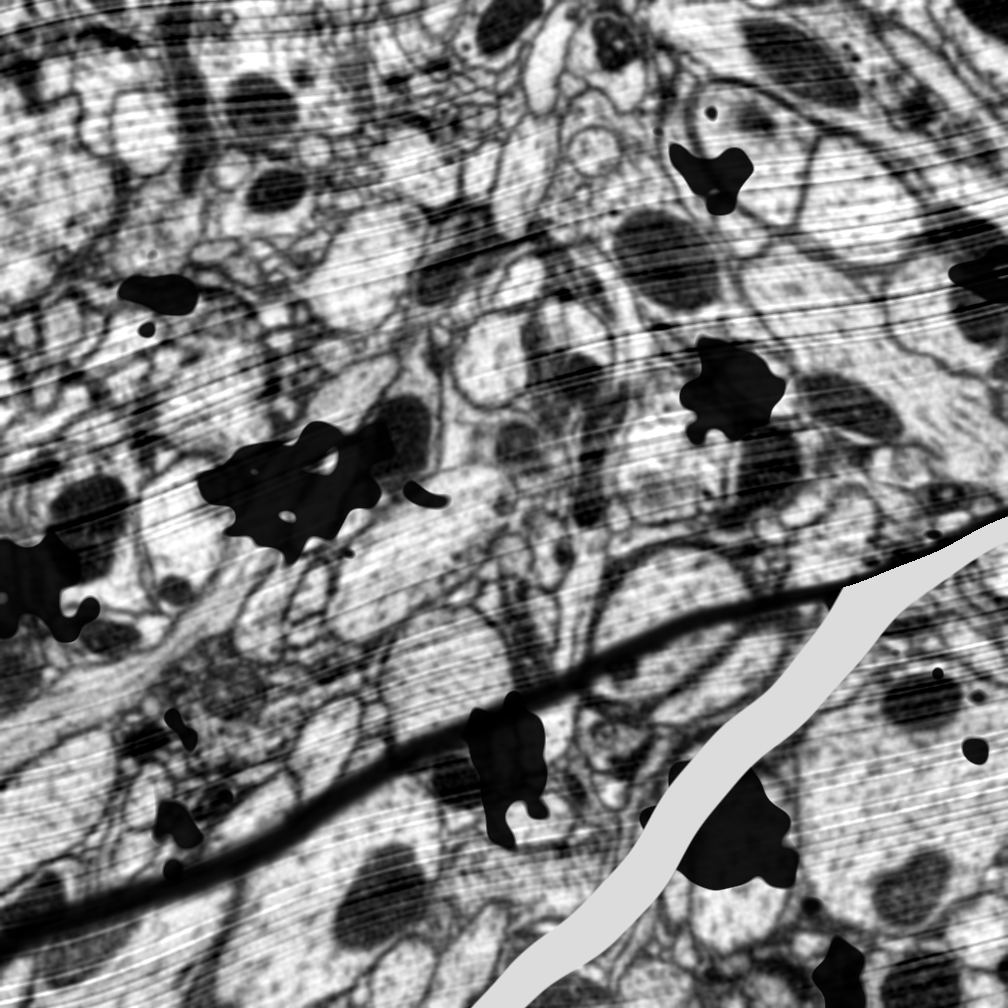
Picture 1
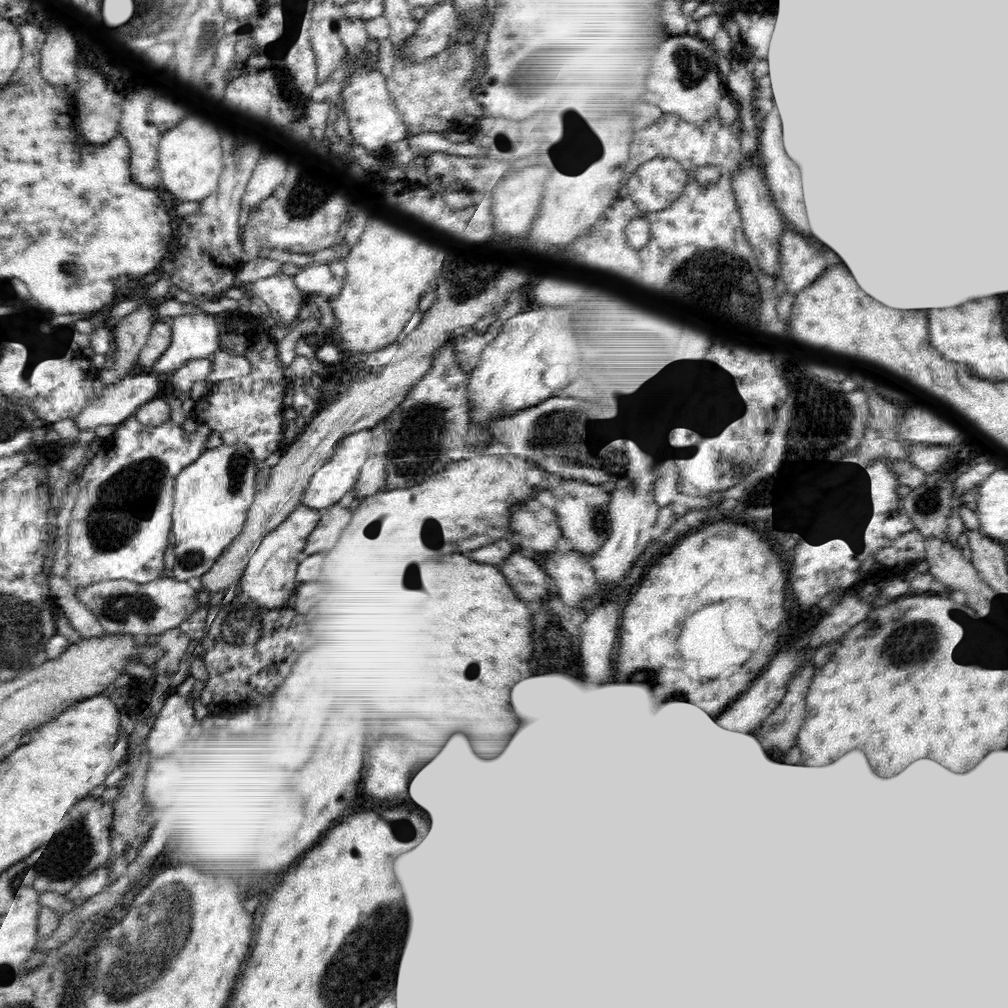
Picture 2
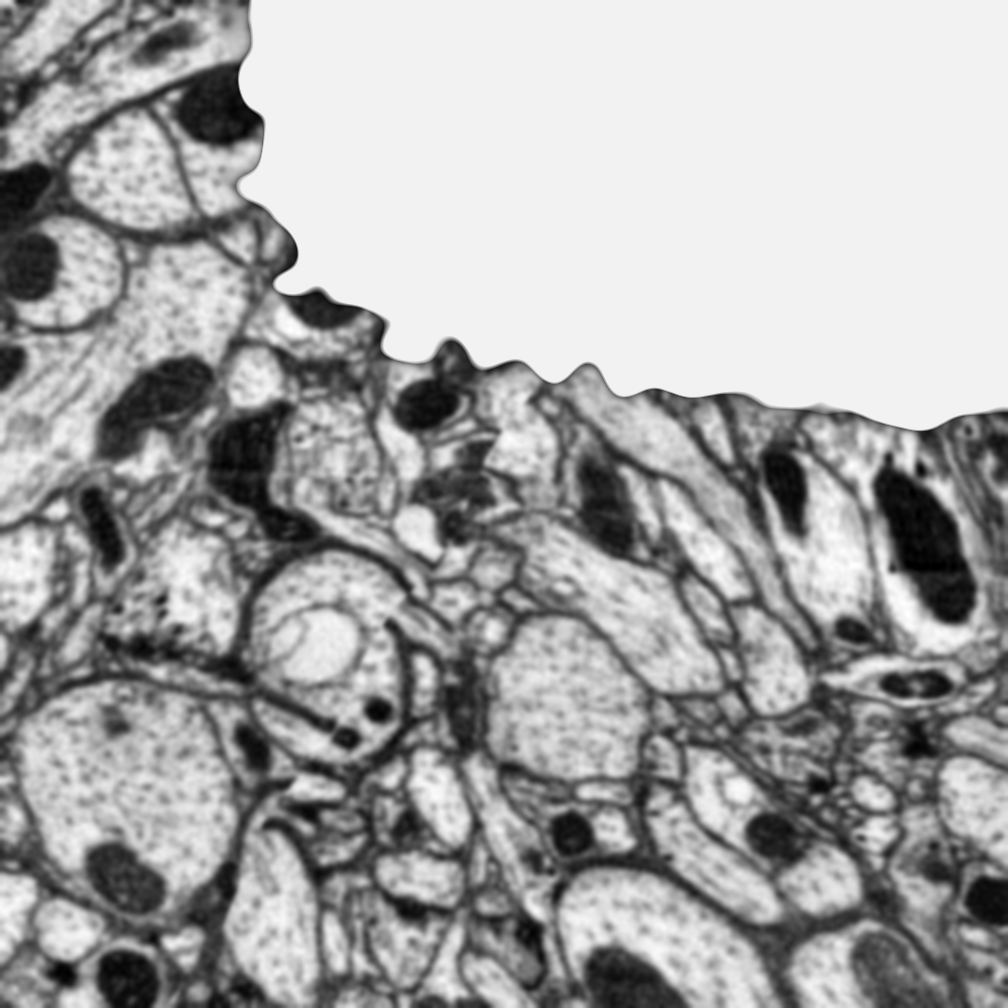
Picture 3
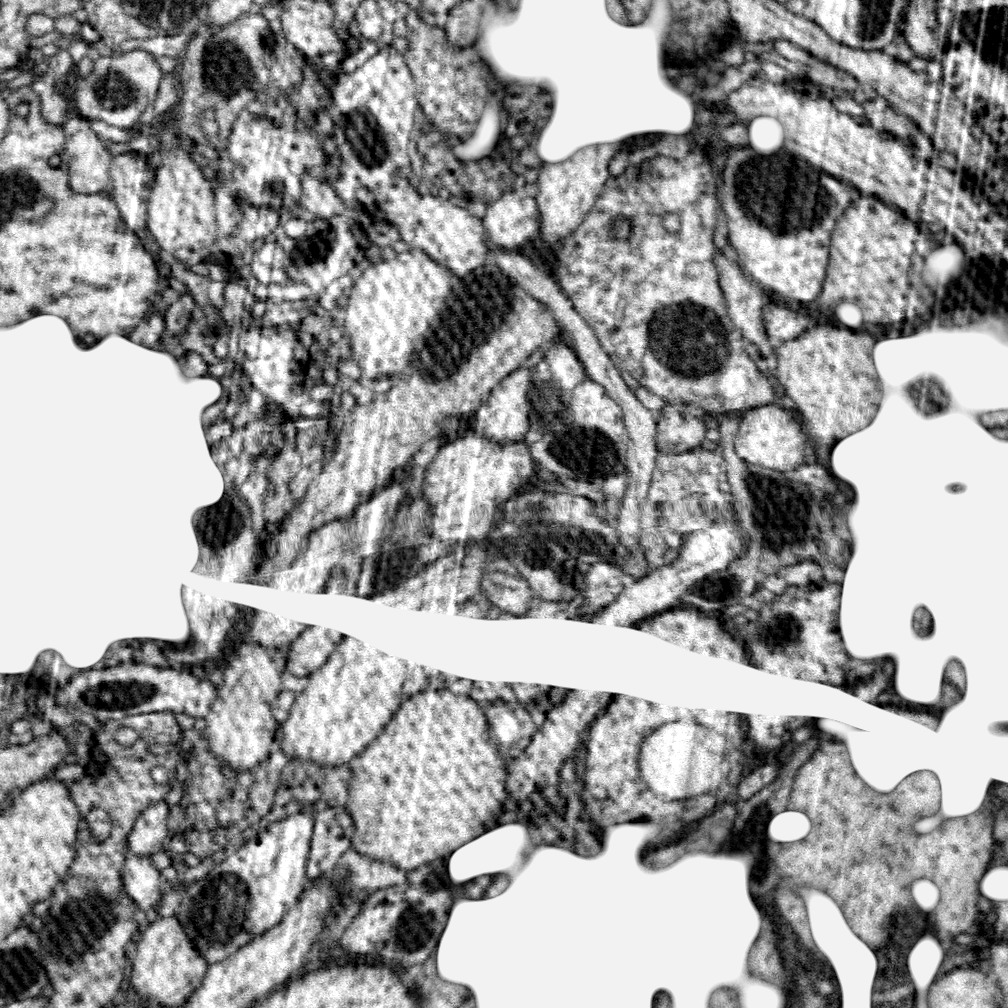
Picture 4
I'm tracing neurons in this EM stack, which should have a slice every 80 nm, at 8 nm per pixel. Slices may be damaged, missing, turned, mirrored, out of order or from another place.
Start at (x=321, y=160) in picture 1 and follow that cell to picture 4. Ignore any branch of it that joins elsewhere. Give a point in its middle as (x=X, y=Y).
(x=321, y=200)

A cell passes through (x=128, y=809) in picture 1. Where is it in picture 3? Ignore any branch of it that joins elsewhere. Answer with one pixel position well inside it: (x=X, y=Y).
(x=870, y=793)

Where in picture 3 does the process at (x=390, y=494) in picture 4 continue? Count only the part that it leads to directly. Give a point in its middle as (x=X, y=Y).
(x=635, y=483)

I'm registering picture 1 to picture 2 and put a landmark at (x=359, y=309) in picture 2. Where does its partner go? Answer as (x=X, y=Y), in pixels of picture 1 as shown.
(x=348, y=282)

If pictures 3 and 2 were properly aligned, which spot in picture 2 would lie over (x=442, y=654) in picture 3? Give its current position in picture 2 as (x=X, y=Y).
(x=580, y=625)

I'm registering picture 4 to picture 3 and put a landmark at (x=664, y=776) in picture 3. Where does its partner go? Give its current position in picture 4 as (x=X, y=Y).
(x=332, y=851)

